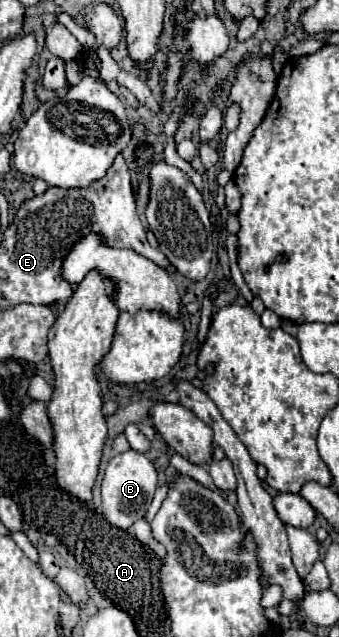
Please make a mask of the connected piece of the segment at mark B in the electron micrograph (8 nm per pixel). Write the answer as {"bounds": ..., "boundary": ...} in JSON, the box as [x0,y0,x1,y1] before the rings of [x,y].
{"bounds":[102,450,156,530],"boundary":[[[128,450],[122,454],[112,456],[112,460],[106,466],[106,474],[102,480],[102,510],[104,518],[122,530],[128,530],[136,520],[144,518],[156,490],[156,468],[154,464],[136,450]]]}

